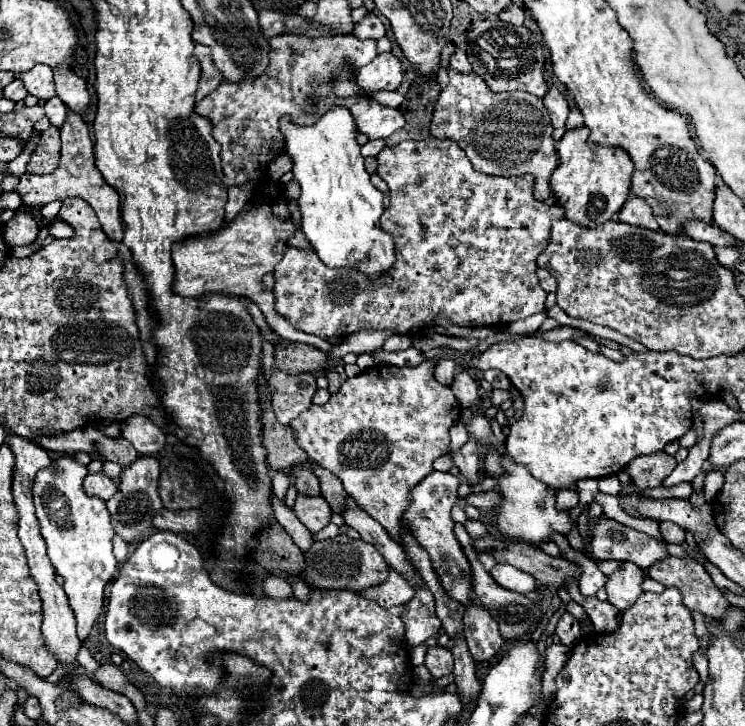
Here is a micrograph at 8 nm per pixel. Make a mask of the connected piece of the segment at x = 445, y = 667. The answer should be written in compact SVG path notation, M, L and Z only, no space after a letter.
M431 647L425 655L425 667L429 673L439 679L443 675L449 675L453 671L453 655L449 649L443 647Z

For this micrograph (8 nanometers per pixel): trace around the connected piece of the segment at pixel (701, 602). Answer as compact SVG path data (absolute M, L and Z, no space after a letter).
M667 557L665 561L661 561L659 565L651 565L649 567L649 577L663 583L665 587L675 587L681 591L683 595L683 605L689 607L691 611L699 611L709 619L715 621L723 621L725 611L729 609L727 599L723 597L723 593L715 587L715 583L711 581L709 573L705 571L705 567L701 563L697 563L695 559L687 557L687 559L679 559L679 557Z

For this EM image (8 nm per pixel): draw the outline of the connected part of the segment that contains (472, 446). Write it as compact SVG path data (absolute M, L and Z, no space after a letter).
M467 441L459 449L451 449L449 455L453 459L453 465L461 471L461 475L469 483L479 483L481 481L481 475L479 475L479 447L477 447L475 441Z

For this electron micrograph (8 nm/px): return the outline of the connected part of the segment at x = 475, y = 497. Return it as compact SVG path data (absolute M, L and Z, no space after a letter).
M495 491L482 492L481 494L471 493L466 498L467 503L476 508L491 509L497 507L501 503L501 497Z

